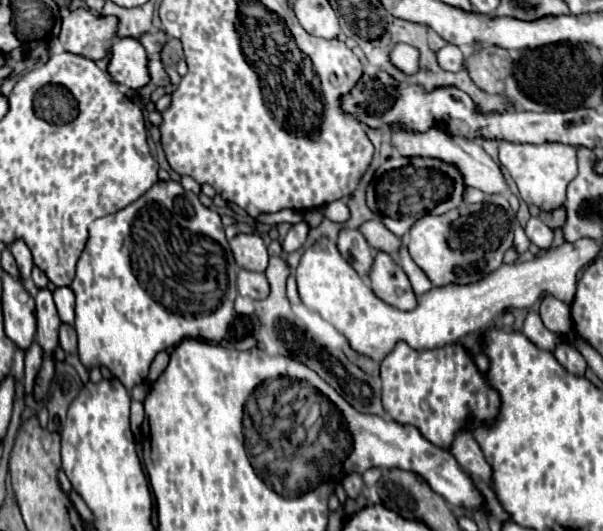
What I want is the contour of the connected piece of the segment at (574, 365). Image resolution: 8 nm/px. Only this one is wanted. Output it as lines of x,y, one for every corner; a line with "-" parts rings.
568,343
558,345
556,351
554,351
554,357
558,359
558,363
560,363
568,373
572,373
572,375
584,375
584,371
586,371
586,361
584,361
584,357
580,355
580,351
574,349
572,345
568,345

